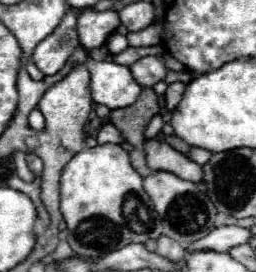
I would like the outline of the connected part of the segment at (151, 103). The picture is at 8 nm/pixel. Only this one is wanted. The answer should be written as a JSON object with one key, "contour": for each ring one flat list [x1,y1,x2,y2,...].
{"contour":[[143,88,135,104,111,112,111,124,121,132,121,136,129,144,135,146,135,152,131,156,137,156,137,160,133,158,133,166,139,164,139,160,143,160,141,156,145,144,145,128,155,114,159,114,159,106,153,88]]}

